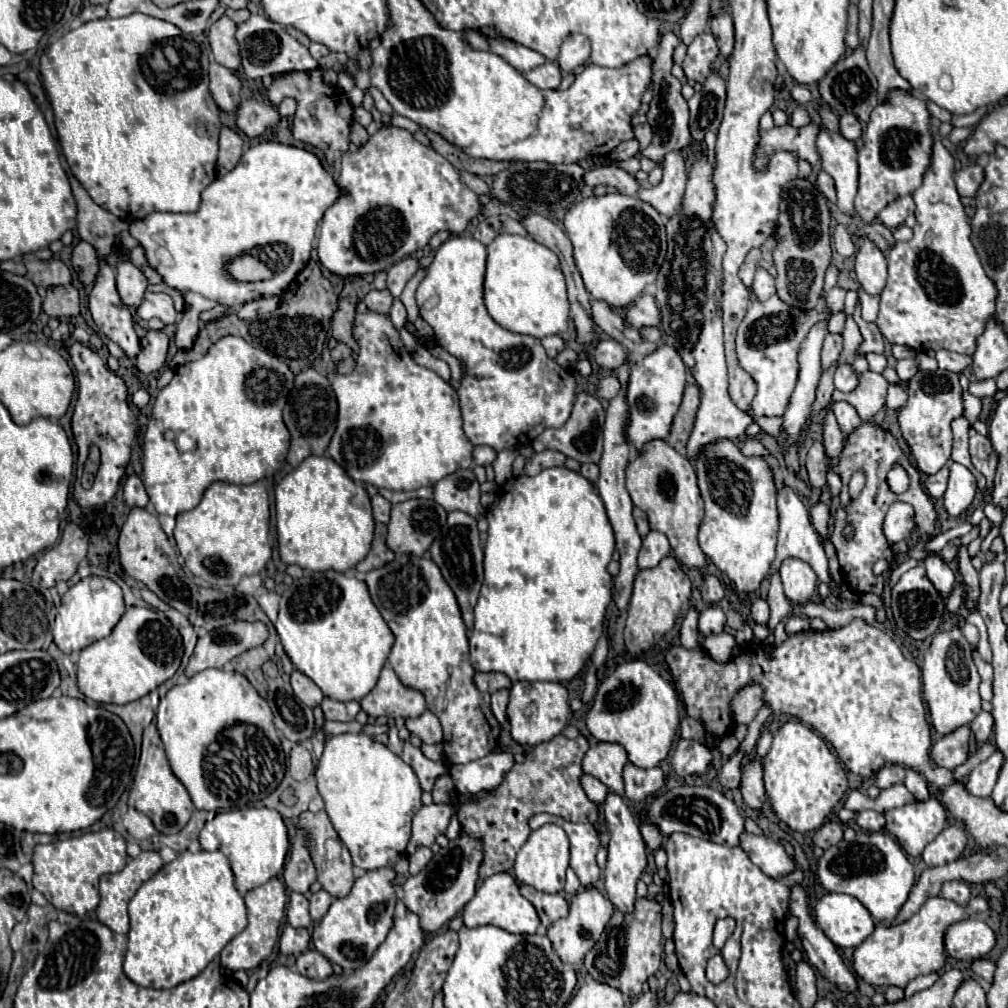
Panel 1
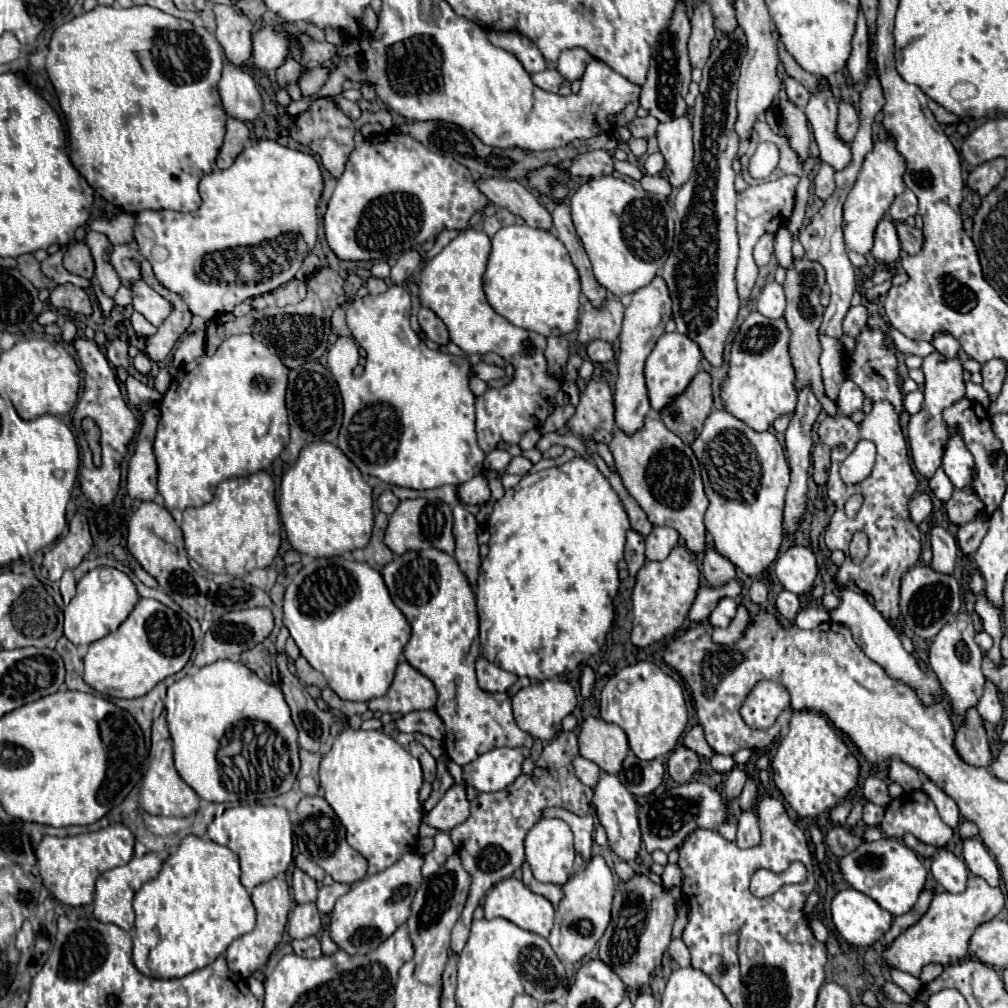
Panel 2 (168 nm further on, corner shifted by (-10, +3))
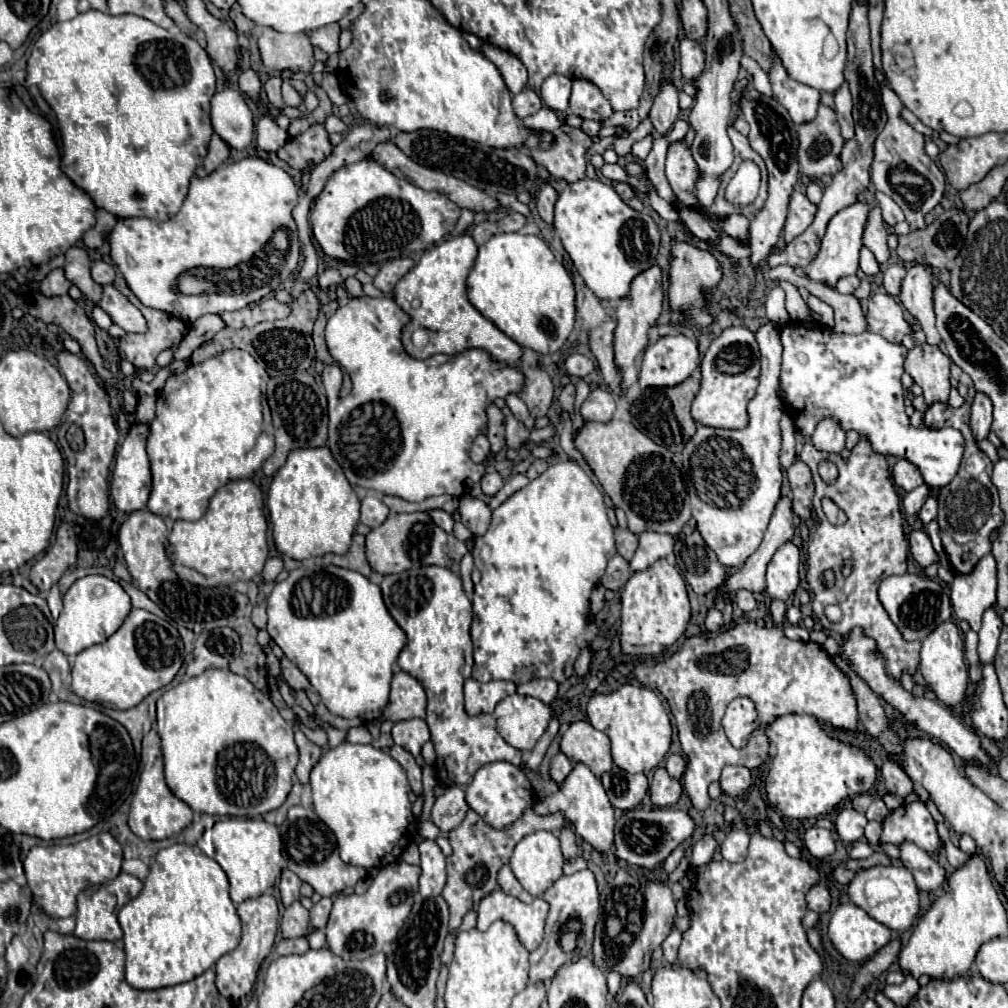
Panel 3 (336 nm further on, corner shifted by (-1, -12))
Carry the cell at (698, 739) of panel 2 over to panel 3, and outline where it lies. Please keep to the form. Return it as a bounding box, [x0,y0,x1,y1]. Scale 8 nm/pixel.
[665,755,685,779]

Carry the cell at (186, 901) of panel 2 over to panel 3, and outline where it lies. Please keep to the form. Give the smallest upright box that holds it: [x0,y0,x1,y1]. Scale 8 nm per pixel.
[119,843,241,989]

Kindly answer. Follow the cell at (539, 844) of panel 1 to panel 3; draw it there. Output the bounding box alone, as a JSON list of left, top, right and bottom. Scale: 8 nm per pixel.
[509,831,563,897]

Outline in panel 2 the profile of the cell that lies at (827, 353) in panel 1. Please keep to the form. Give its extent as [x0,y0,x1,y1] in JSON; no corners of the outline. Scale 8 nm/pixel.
[844,304,868,338]

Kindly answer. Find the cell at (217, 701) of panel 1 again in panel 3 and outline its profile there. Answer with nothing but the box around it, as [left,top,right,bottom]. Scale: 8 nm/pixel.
[157,669,297,817]

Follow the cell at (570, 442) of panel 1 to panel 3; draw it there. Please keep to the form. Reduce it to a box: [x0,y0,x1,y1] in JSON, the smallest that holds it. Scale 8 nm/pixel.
[581,389,615,423]

